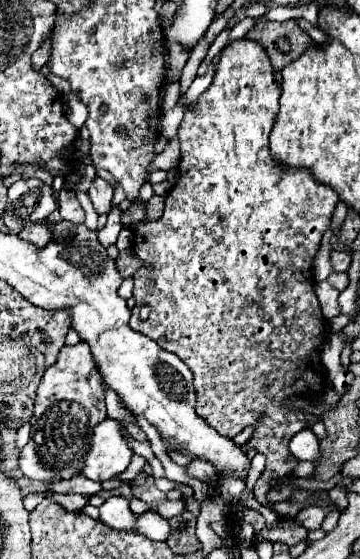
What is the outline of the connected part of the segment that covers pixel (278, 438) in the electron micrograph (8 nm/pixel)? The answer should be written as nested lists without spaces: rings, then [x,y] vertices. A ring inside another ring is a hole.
[[[248,38],[236,40],[230,46],[226,46],[220,54],[220,62],[218,62],[218,70],[214,76],[212,86],[196,100],[196,104],[190,104],[190,108],[184,114],[184,120],[180,124],[178,136],[180,136],[180,144],[182,144],[182,158],[180,158],[180,166],[178,166],[178,182],[176,186],[168,192],[166,196],[166,208],[164,208],[164,216],[156,222],[148,222],[146,220],[146,202],[134,200],[130,204],[130,208],[122,214],[122,226],[130,228],[136,236],[134,236],[134,254],[138,260],[142,262],[150,262],[152,268],[140,268],[134,274],[134,300],[136,306],[132,310],[132,318],[130,318],[130,326],[132,330],[152,338],[160,348],[176,354],[194,374],[194,384],[196,384],[196,414],[200,414],[200,418],[204,418],[218,434],[224,434],[226,438],[234,438],[236,434],[240,434],[246,426],[254,426],[254,432],[250,436],[250,440],[244,444],[244,452],[248,450],[256,450],[260,454],[266,456],[266,472],[272,476],[260,476],[260,480],[254,486],[254,494],[256,500],[262,506],[272,508],[272,502],[266,498],[268,490],[272,488],[272,478],[288,478],[292,476],[298,458],[294,458],[294,454],[288,450],[288,442],[292,440],[294,434],[298,434],[304,428],[312,428],[320,418],[314,414],[308,414],[300,408],[288,406],[286,400],[288,398],[316,398],[316,394],[322,394],[326,388],[326,372],[320,366],[320,350],[324,348],[324,342],[328,340],[330,332],[328,330],[328,320],[322,316],[316,292],[314,292],[314,274],[312,274],[312,262],[314,256],[320,248],[320,240],[324,236],[324,232],[330,228],[332,222],[332,214],[334,208],[338,204],[338,196],[330,186],[318,184],[314,180],[314,176],[308,170],[284,170],[278,168],[274,164],[274,160],[270,158],[270,146],[268,146],[268,138],[272,132],[272,122],[276,122],[276,106],[278,106],[278,98],[280,98],[280,88],[274,80],[274,72],[272,72],[272,64],[270,58],[266,54],[266,50]],[[146,280],[152,284],[152,288],[146,286]],[[148,306],[150,310],[150,318],[146,322],[140,320],[140,308]]]

